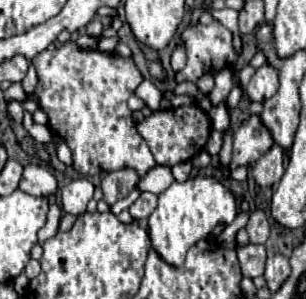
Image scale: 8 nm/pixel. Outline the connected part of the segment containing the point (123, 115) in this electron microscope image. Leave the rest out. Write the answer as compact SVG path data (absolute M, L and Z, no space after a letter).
M68 41L56 49L46 49L32 59L32 65L38 73L38 85L34 93L28 95L36 99L40 109L48 115L48 127L54 135L66 141L72 151L72 167L82 175L100 175L110 173L122 167L132 167L140 177L146 175L150 167L156 165L146 141L136 131L136 123L132 111L128 107L130 95L134 95L136 87L142 83L142 73L138 71L132 57L120 57L116 53L102 53L96 49L84 51L76 41Z

